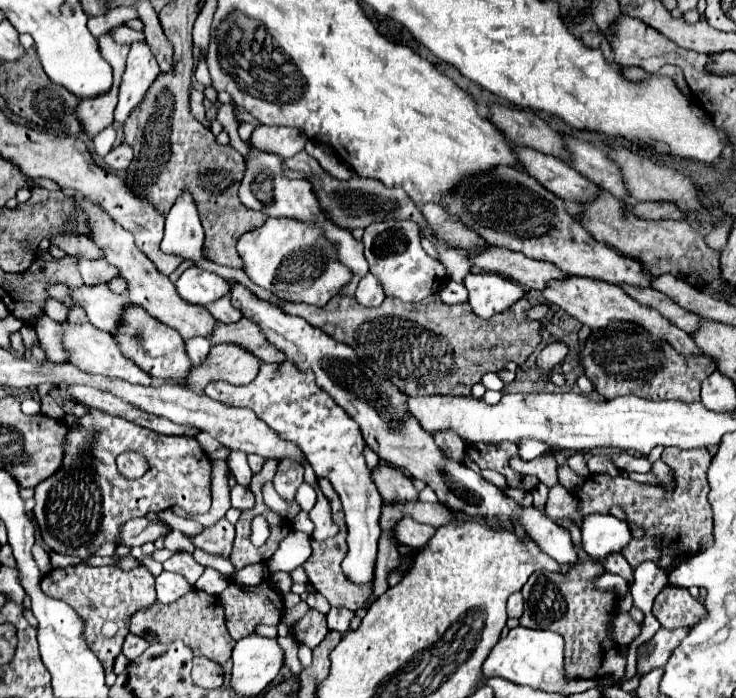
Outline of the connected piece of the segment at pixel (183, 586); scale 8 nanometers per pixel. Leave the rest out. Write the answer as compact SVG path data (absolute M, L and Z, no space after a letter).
M162 572L156 578L156 592L158 592L158 600L162 600L164 604L168 602L176 602L178 598L182 598L192 586L182 580L180 574L172 574L172 572Z

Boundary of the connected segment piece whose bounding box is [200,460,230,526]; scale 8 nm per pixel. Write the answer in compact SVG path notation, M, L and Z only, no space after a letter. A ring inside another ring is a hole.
M212 460L212 508L204 514L204 526L212 526L230 510L230 486L228 486L228 466L222 460Z

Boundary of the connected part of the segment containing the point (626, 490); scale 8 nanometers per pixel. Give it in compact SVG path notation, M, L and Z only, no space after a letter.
M666 448L662 454L662 460L674 470L676 476L676 488L664 490L662 486L648 486L638 484L626 476L610 476L607 473L592 473L584 481L586 482L586 504L576 504L576 508L546 508L546 516L560 518L572 518L578 524L578 518L592 512L608 514L612 504L618 504L626 514L628 520L642 526L646 536L644 540L630 540L630 544L624 548L624 558L630 562L632 568L638 564L652 560L658 564L660 548L662 546L678 546L682 544L684 554L696 554L704 548L710 548L714 544L712 536L712 508L708 502L708 480L706 470L710 466L710 452L706 448L694 448L694 450L674 450Z

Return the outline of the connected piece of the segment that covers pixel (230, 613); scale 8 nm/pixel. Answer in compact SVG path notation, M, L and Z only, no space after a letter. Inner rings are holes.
M229 579L229 585L236 585L232 590L232 598L224 598L226 589L222 592L222 608L226 612L228 632L234 640L248 636L258 624L276 626L280 622L284 604L282 598L269 598L265 591L270 587L268 581L258 586L245 586ZM233 592L234 598L233 598Z

